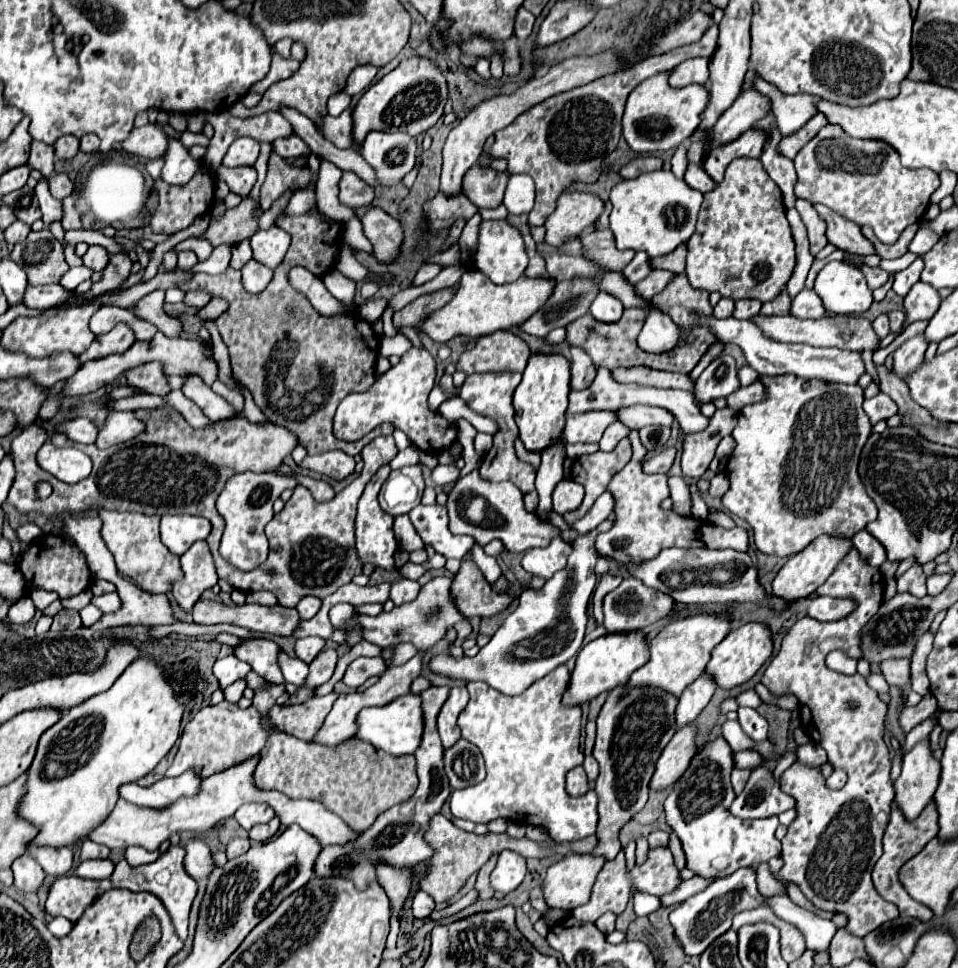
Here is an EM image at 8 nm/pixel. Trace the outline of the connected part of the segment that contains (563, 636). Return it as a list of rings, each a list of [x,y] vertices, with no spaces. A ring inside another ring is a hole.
[[[611,520],[601,522],[595,530],[577,536],[571,544],[567,566],[559,570],[541,590],[523,590],[519,594],[519,606],[511,612],[503,626],[493,634],[491,642],[479,650],[475,658],[453,658],[449,654],[437,654],[429,660],[427,668],[433,674],[447,676],[451,680],[475,682],[481,680],[491,688],[507,696],[523,694],[533,682],[547,676],[557,666],[573,658],[583,642],[587,624],[587,602],[595,590],[595,538],[611,528]]]

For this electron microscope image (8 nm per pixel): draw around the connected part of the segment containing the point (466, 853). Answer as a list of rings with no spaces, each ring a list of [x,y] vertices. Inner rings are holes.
[[[443,814],[433,816],[429,832],[427,832],[427,842],[433,846],[435,856],[431,858],[431,864],[427,866],[427,872],[421,876],[419,880],[419,888],[423,892],[427,892],[435,902],[449,902],[451,896],[455,896],[459,892],[459,888],[465,884],[465,880],[477,872],[493,854],[499,854],[503,850],[513,850],[517,854],[521,854],[523,858],[547,858],[553,854],[589,854],[595,846],[595,836],[589,836],[587,840],[579,840],[579,842],[561,842],[551,846],[549,842],[533,842],[529,838],[509,838],[507,834],[487,834],[487,836],[477,836],[477,834],[469,834],[465,830],[459,830],[455,824],[451,824]]]

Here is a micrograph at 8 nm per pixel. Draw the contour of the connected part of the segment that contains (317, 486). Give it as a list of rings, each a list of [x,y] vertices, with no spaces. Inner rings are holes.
[[[297,476],[297,480],[299,480],[305,488],[309,488],[309,492],[313,494],[313,498],[315,498],[317,502],[325,502],[325,500],[331,500],[331,498],[335,496],[333,488],[331,488],[327,482],[323,482],[323,480],[313,480],[313,478],[307,478],[307,476]]]

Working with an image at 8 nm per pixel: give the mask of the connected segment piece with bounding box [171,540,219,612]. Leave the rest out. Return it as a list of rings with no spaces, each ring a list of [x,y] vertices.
[[[205,540],[195,542],[193,548],[181,556],[181,570],[183,578],[171,582],[171,594],[181,610],[191,612],[193,602],[197,602],[197,598],[201,598],[201,594],[213,588],[219,580],[213,556]]]

